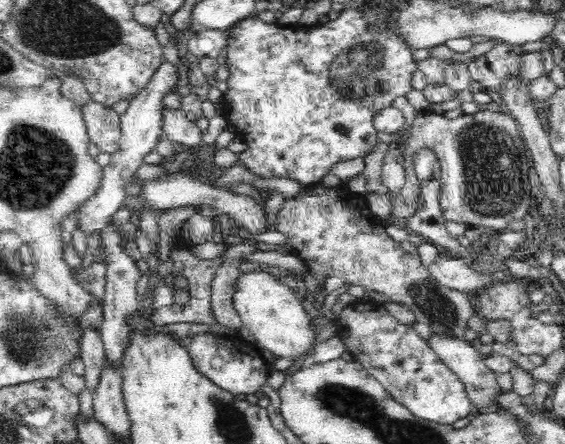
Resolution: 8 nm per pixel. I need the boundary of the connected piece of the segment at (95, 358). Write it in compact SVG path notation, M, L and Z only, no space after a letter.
M84 326L81 338L81 361L85 366L85 388L90 394L96 394L100 376L104 370L105 348L99 332L90 326Z

